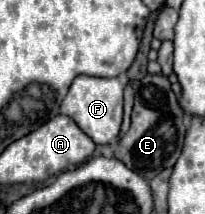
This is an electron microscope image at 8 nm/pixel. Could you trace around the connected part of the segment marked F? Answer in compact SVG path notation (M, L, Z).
M79 75L69 87L67 97L61 103L61 113L71 117L79 129L89 135L97 145L109 145L119 139L121 121L123 121L123 85L117 77L101 79Z

